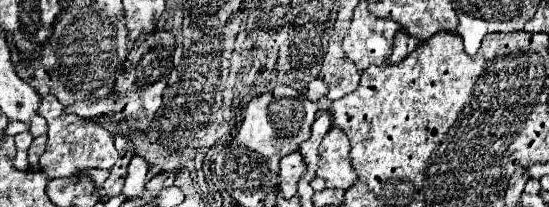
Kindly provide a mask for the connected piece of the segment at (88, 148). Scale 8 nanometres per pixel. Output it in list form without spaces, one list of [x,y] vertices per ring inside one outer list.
[[[54,95],[42,97],[38,113],[48,121],[48,143],[46,143],[44,155],[40,157],[40,171],[48,179],[72,177],[74,173],[78,173],[82,169],[90,169],[90,167],[100,167],[100,169],[114,167],[114,163],[118,159],[118,151],[114,147],[112,135],[108,131],[104,131],[100,125],[86,121],[78,115],[66,113]]]

